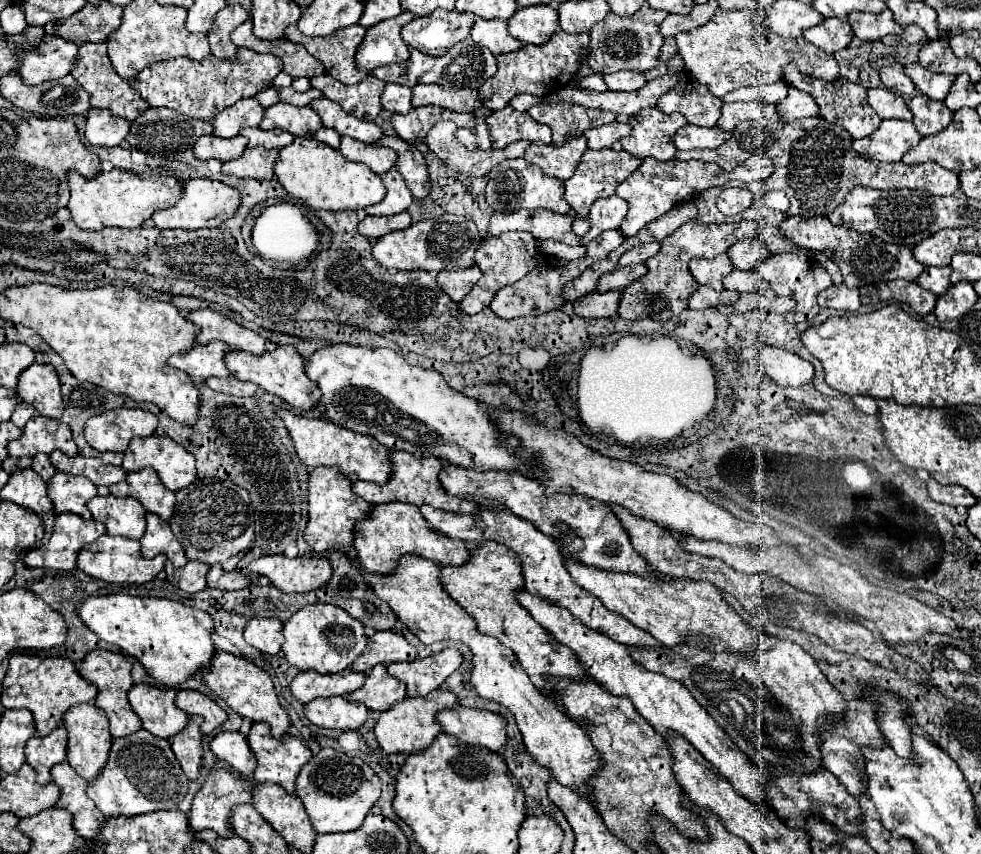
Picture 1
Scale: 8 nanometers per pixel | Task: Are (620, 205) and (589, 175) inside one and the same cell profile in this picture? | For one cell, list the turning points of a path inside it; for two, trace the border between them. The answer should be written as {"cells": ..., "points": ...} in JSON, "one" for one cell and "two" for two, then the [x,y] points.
{"cells":"two","points":[[582,237],[588,232],[588,229],[590,229],[588,213],[590,213],[591,206],[598,199],[605,199],[615,195]]}

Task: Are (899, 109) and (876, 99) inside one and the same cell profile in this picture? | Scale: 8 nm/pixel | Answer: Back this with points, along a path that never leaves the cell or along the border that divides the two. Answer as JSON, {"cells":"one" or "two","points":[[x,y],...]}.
{"cells":"one","points":[[885,106]]}

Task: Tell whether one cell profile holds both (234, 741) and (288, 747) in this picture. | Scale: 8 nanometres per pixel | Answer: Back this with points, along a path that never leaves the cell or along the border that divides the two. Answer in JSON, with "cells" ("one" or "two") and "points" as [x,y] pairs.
{"cells":"two","points":[[246,736],[248,745],[251,747],[253,754],[255,754],[256,756],[256,768],[251,777]]}

